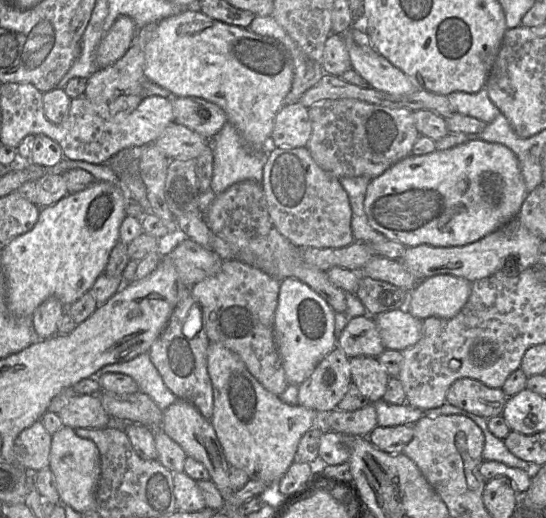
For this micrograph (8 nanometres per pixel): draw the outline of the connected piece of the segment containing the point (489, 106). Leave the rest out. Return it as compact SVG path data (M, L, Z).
M485 87L477 93L453 92L447 95L447 98L454 112L476 118L486 124L501 114L490 100Z

